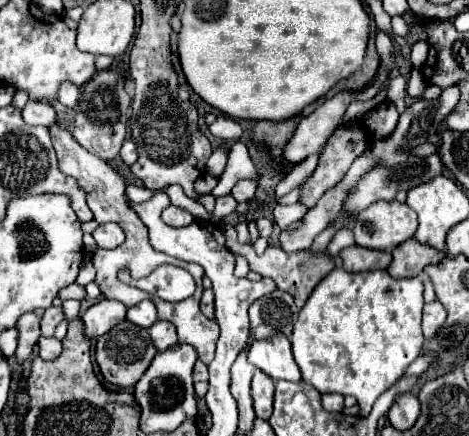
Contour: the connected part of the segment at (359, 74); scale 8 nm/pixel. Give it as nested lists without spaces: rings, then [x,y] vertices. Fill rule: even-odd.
[[[372,33],[372,35],[370,35],[370,41],[368,41],[364,65],[362,65],[350,79],[344,79],[342,83],[338,83],[338,85],[332,89],[332,95],[338,93],[338,91],[358,91],[358,89],[366,87],[368,83],[374,81],[374,77],[376,77],[376,73],[378,73],[378,67],[380,67],[380,57],[378,57],[378,53],[376,53],[374,33]]]

